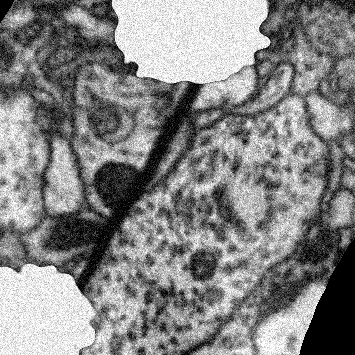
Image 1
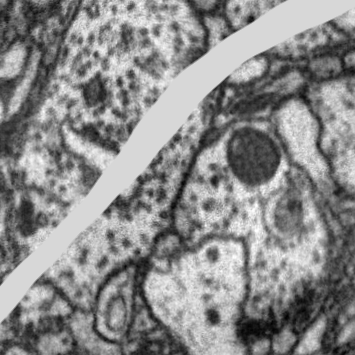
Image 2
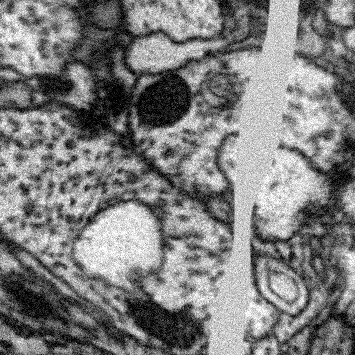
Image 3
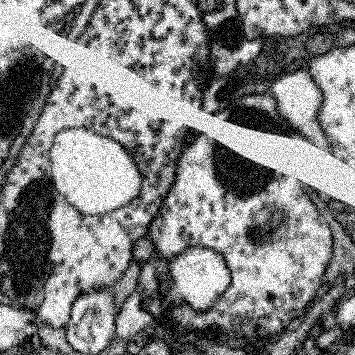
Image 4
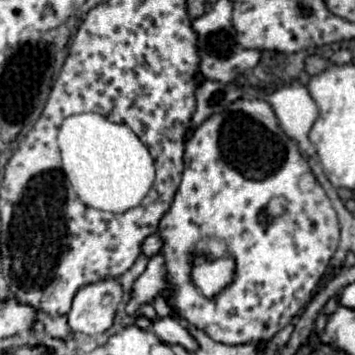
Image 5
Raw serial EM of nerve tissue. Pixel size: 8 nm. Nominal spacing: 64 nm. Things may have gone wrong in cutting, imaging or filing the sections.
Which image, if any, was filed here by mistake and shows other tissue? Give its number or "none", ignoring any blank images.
none

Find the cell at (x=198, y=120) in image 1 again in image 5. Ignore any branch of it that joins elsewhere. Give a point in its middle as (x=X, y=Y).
(x=152, y=246)

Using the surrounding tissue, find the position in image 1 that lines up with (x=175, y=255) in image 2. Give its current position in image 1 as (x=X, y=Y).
(x=208, y=106)

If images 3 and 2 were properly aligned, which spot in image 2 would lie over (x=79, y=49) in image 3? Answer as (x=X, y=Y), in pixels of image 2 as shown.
(x=280, y=62)

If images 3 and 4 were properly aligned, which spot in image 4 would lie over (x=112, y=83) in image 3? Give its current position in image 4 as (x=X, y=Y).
(x=252, y=76)

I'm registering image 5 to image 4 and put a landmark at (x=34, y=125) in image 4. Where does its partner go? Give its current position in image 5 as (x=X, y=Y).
(x=43, y=113)

